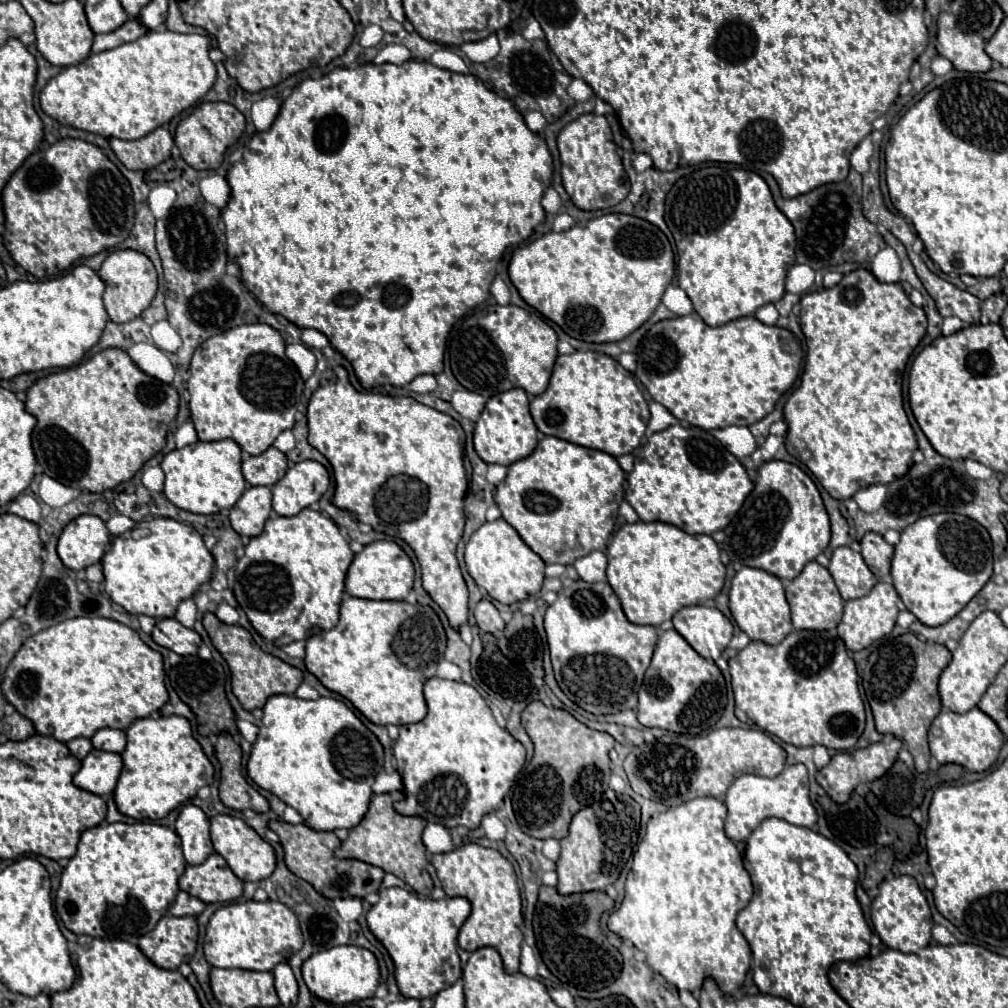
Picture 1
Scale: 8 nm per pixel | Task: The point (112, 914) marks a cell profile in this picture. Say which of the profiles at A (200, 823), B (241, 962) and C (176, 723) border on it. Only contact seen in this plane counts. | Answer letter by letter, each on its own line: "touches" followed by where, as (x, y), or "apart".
A: touches (181, 845)
B: apart
C: touches (146, 820)

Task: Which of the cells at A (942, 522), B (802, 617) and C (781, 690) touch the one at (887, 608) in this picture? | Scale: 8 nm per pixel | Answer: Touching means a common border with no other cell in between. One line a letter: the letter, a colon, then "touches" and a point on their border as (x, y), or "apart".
A: touches (896, 590)
B: touches (842, 616)
C: touches (843, 641)

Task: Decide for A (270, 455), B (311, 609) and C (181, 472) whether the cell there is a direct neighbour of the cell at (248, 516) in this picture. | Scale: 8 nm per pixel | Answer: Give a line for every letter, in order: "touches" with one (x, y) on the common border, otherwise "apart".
A: touches (259, 485)
B: touches (263, 528)
C: touches (239, 498)

